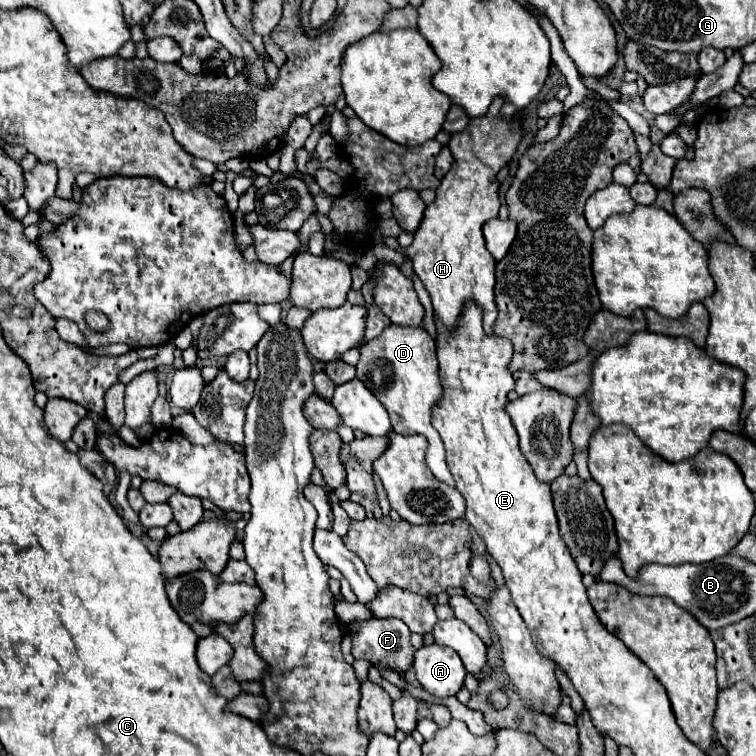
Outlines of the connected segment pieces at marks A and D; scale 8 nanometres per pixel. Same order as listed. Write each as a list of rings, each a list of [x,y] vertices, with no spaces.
[[[437,643],[423,645],[415,651],[413,669],[423,689],[435,697],[455,695],[463,687],[463,679],[467,675],[459,655]]]
[[[391,323],[387,331],[379,337],[363,343],[359,347],[361,359],[355,365],[357,379],[361,379],[371,393],[385,405],[393,431],[402,435],[425,435],[429,441],[427,449],[427,465],[433,475],[445,483],[453,485],[453,477],[445,463],[443,441],[439,439],[437,429],[431,425],[431,407],[441,399],[443,389],[439,385],[437,375],[437,355],[435,355],[435,339],[423,327],[399,327]]]

